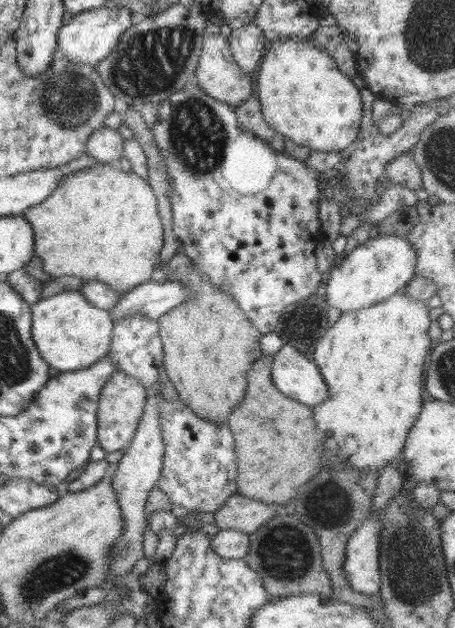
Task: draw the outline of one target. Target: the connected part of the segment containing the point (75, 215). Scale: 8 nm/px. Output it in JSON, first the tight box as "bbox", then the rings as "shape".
{"bbox":[22,162,163,293],"shape":[[[96,162],[83,170],[76,170],[65,177],[57,189],[53,191],[53,195],[45,198],[41,204],[32,206],[25,210],[22,214],[23,218],[32,226],[34,232],[34,252],[37,257],[42,260],[42,267],[45,272],[48,272],[52,277],[58,276],[78,276],[85,278],[87,281],[99,281],[110,286],[115,292],[126,293],[134,286],[147,282],[151,278],[153,271],[158,268],[159,253],[163,248],[163,225],[157,211],[157,199],[153,193],[149,182],[139,178],[135,173],[127,173],[122,171],[118,164]]]}

